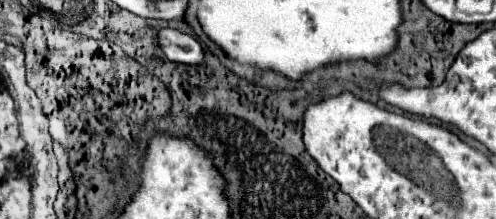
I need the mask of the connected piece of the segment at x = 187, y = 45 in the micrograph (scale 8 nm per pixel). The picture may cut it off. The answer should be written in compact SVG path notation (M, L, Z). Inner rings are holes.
M164 28L158 32L158 40L164 56L172 62L176 60L182 64L202 64L206 60L206 52L202 44L188 34Z

